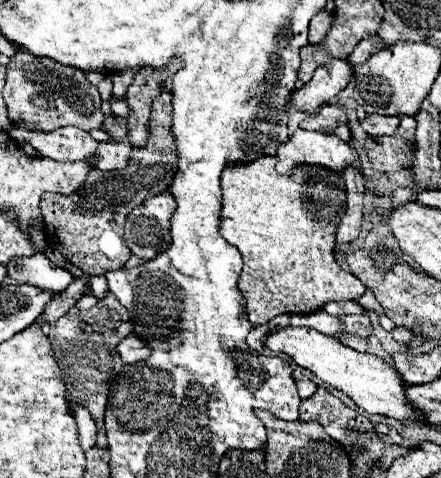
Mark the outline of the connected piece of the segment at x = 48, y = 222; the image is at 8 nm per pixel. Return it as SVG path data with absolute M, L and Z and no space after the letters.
M164 92L154 100L148 146L134 150L124 170L102 172L90 170L86 184L70 194L44 194L40 212L44 216L44 234L48 244L68 258L76 268L90 276L102 276L110 270L124 268L130 248L124 240L124 222L128 214L146 198L166 192L176 174L176 144L172 136L172 94Z

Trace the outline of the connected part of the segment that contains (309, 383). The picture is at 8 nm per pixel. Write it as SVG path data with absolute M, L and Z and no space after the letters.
M292 374L294 376L294 380L296 380L296 386L298 386L298 394L300 394L300 398L310 398L314 392L316 392L316 382L314 380L310 380L308 376L304 376L304 374Z

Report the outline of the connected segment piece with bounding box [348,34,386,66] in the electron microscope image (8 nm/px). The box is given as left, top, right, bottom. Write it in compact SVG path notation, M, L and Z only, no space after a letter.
M374 34L374 36L362 40L362 42L354 48L354 52L348 56L348 62L350 62L352 66L360 66L364 60L368 60L374 52L382 50L384 46L386 46L384 40L382 40L378 34Z

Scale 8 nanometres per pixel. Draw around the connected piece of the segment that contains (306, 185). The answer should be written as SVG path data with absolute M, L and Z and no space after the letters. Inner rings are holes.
M262 156L250 164L232 164L224 170L222 174L222 192L224 192L224 198L222 198L222 224L220 224L220 232L222 236L238 248L238 252L242 254L242 260L244 260L244 268L242 268L242 274L238 278L238 290L242 292L244 300L246 300L246 314L248 314L248 320L250 324L268 324L272 318L280 316L280 314L310 314L310 312L316 312L320 310L324 304L332 302L332 300L358 300L366 286L350 272L342 270L336 260L334 260L334 232L346 212L346 188L344 188L344 180L340 174L336 172L326 172L324 168L318 170L318 178L310 178L310 174L292 174L292 176L282 176L276 172L276 158L274 156Z

